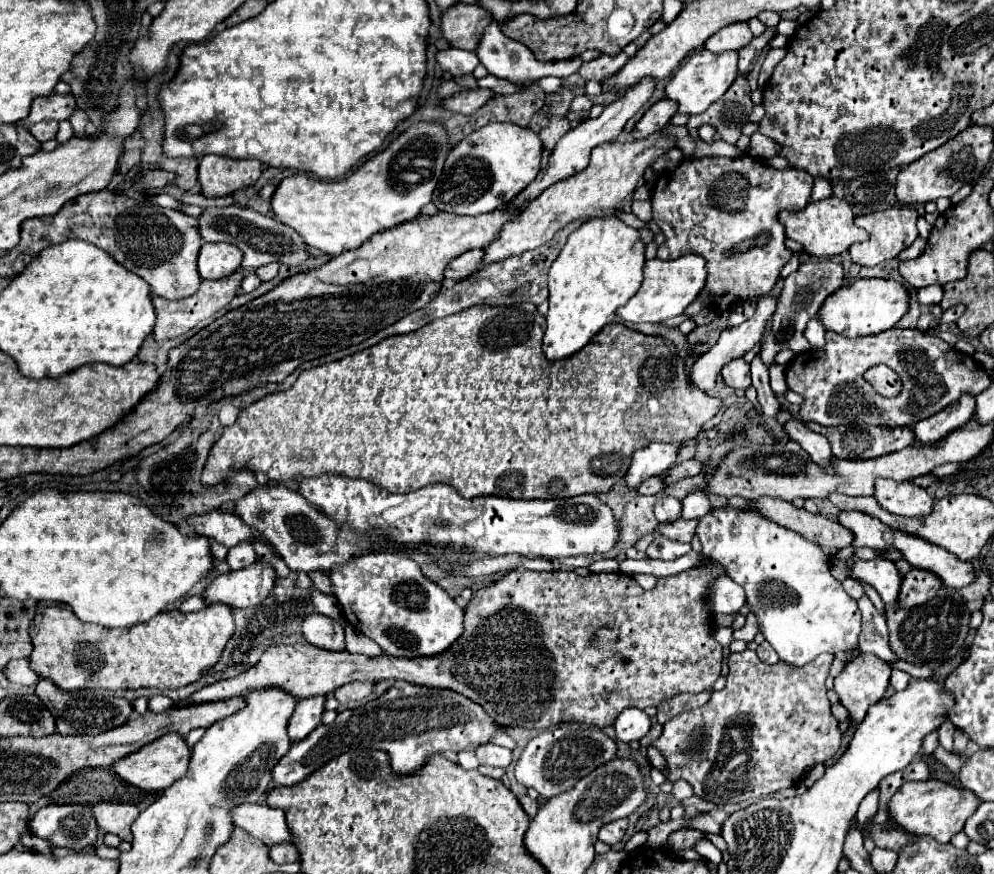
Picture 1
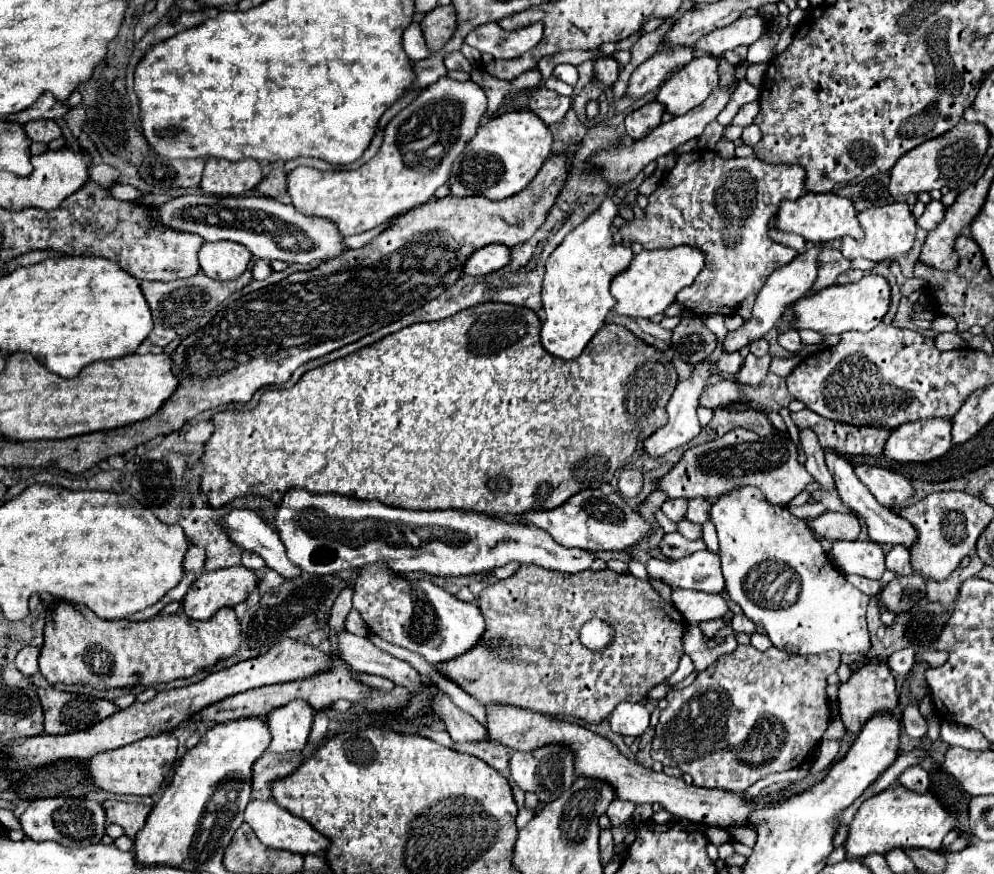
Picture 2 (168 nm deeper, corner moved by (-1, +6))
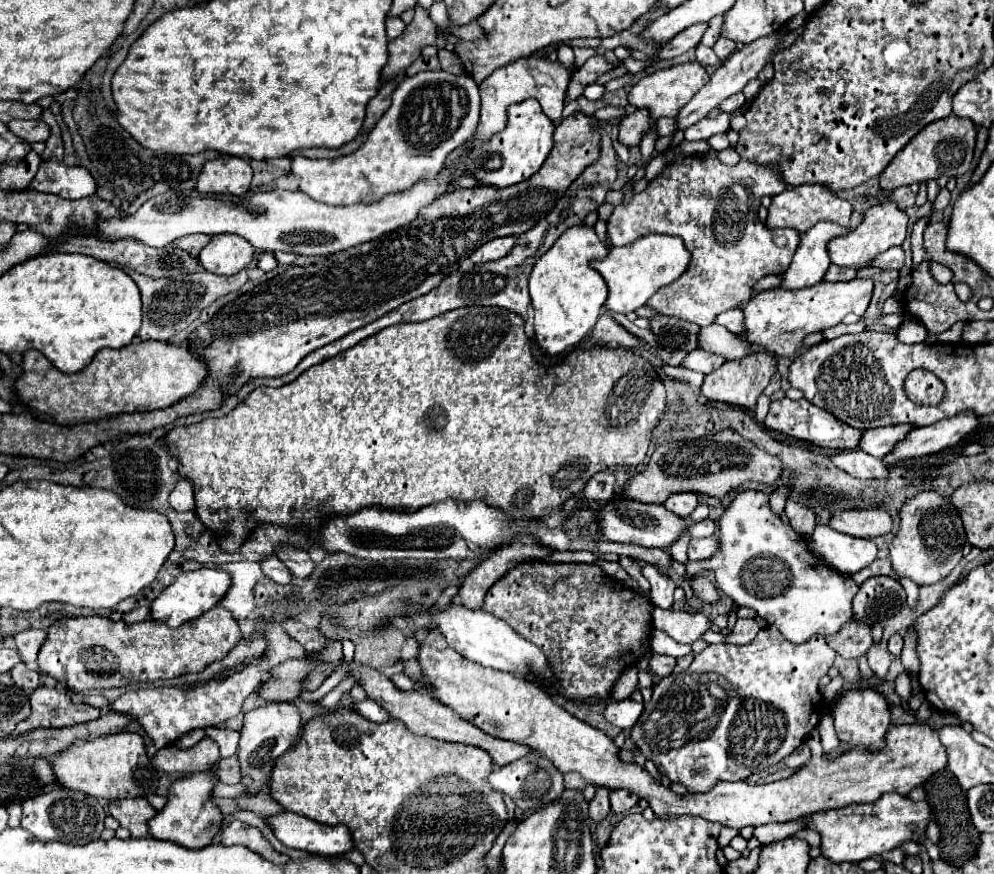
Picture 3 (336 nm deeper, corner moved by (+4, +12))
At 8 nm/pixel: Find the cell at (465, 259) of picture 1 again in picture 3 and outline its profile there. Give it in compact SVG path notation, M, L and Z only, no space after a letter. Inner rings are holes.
M502 237L502 239L494 239L490 243L484 243L482 247L478 247L478 251L472 253L472 261L474 263L484 263L484 261L496 261L506 257L512 247L516 243L516 237Z

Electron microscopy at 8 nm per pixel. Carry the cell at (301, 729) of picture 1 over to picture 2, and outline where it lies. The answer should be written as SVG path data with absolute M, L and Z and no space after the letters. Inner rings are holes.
M295 699L275 709L275 713L269 713L267 723L271 723L273 741L267 751L271 753L301 751L309 741L313 715L315 715L313 707L303 699Z

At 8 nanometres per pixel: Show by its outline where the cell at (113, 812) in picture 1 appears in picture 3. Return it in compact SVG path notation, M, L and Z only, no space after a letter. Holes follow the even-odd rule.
M144 797L110 801L108 809L110 809L110 815L120 821L120 827L130 829L132 837L146 837L148 821L158 813Z

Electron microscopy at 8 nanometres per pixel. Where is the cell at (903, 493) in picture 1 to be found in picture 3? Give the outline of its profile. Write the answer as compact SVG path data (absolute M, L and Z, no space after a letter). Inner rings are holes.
M848 449L840 451L830 459L838 469L850 473L858 479L882 479L888 475L888 469L882 467L880 459L874 459L862 449Z

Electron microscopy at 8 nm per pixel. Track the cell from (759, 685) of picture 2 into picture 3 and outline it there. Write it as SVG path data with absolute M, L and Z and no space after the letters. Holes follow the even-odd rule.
M764 627L764 629L760 629L760 633L756 635L756 639L752 643L748 643L748 645L724 645L724 643L722 645L708 645L702 653L698 653L694 657L692 665L686 671L668 675L668 677L656 681L652 685L650 705L644 703L642 717L636 721L636 725L630 731L630 741L640 749L640 753L646 759L654 761L654 765L658 767L658 771L662 775L666 775L672 783L684 785L690 793L710 791L718 781L742 781L748 775L760 773L760 771L768 769L770 765L782 761L784 757L792 755L802 745L802 741L806 739L806 735L818 725L818 721L822 717L822 697L818 693L818 679L828 673L828 669L834 663L834 657L836 657L836 651L828 643L824 643L824 637L814 635L806 643L790 643L776 627Z

